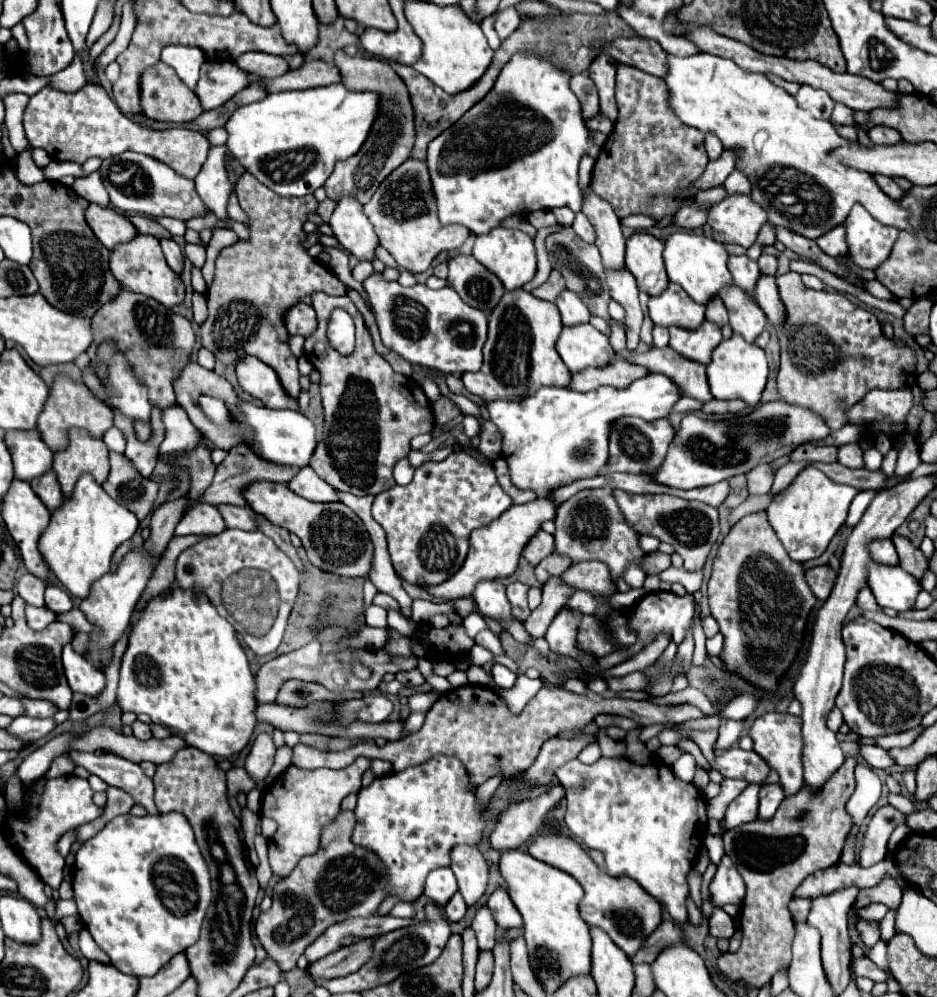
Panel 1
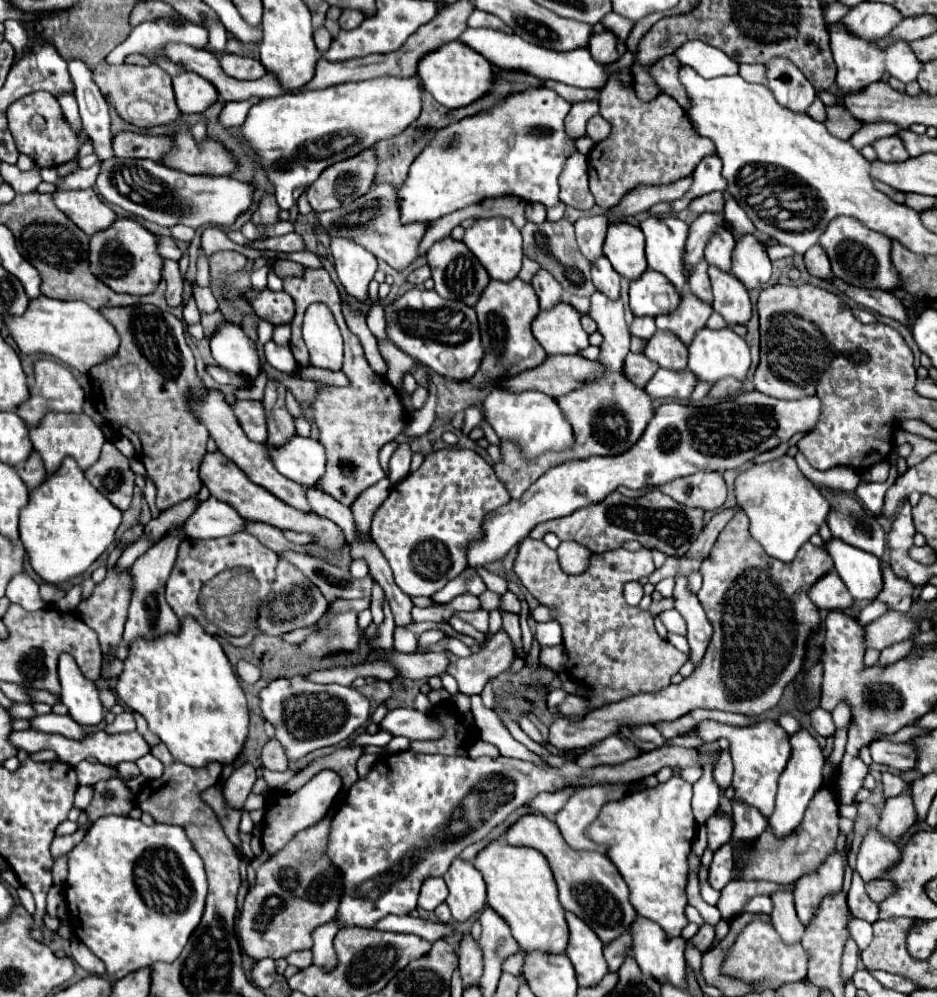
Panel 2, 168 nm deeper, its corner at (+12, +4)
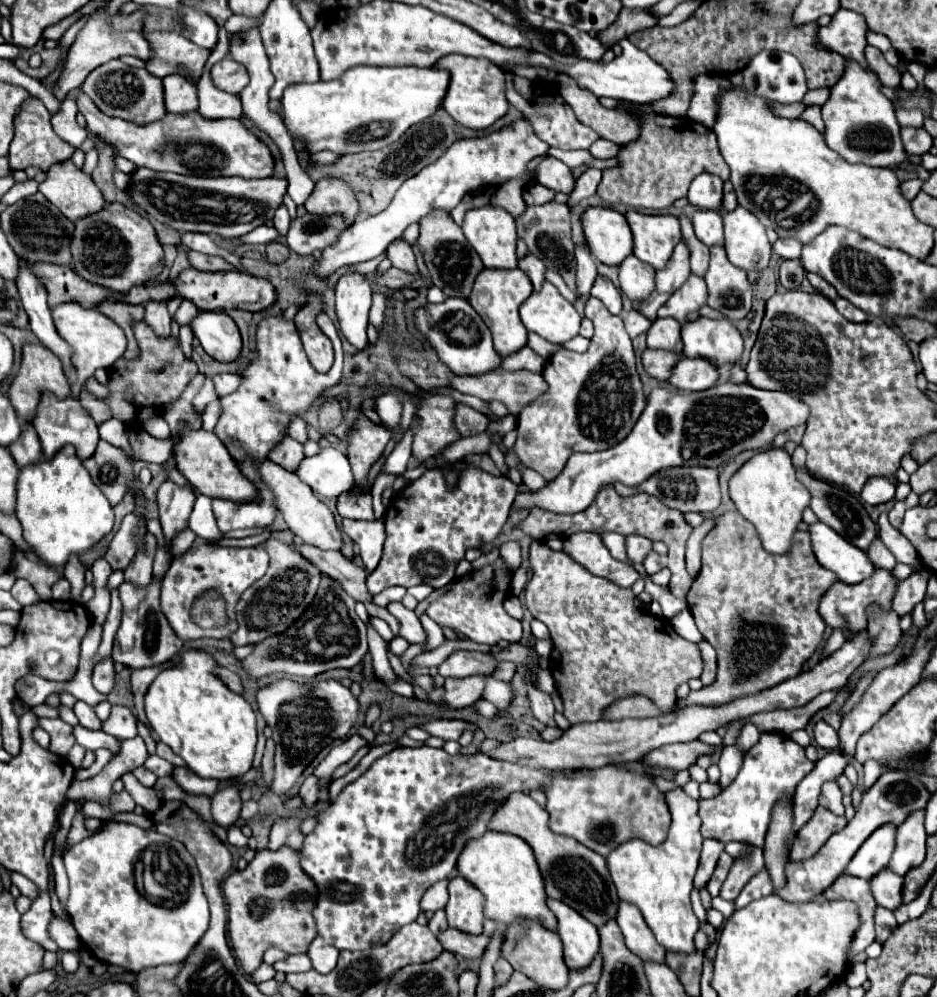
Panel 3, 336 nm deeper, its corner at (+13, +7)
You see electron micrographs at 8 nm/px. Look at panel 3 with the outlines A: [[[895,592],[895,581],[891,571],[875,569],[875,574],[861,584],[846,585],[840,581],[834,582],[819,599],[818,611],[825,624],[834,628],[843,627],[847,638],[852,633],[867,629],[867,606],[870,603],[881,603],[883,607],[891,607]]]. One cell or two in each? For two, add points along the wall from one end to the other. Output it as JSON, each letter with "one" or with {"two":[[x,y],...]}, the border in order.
{"A":"one"}

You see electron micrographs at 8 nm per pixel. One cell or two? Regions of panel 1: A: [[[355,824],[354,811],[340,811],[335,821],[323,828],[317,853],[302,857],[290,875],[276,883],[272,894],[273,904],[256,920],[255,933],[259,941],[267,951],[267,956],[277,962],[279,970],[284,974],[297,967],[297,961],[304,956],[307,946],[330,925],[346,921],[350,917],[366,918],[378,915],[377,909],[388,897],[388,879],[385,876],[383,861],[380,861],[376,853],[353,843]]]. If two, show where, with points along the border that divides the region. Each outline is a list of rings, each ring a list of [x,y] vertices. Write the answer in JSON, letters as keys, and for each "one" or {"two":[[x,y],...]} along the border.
{"A":"one"}

